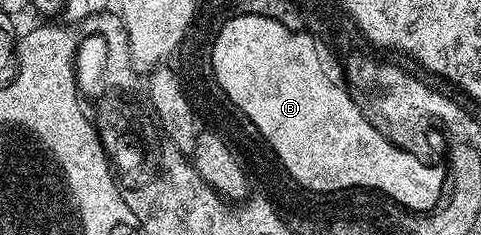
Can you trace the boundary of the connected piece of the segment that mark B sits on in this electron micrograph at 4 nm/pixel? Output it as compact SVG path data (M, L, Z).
M238 16L233 17L222 25L222 41L216 45L214 65L216 72L222 75L223 94L227 101L237 106L243 114L255 124L256 130L260 132L266 143L269 144L270 150L277 156L277 163L282 165L285 172L294 172L297 180L306 180L312 186L314 192L339 192L342 189L385 189L385 194L391 196L392 200L401 205L402 208L409 210L414 214L429 213L437 208L440 203L441 194L447 181L447 169L439 165L426 166L418 162L412 154L396 150L394 144L388 142L385 135L377 127L372 126L358 112L354 112L354 100L341 88L340 85L334 84L332 77L326 73L326 64L324 60L316 58L316 46L307 33L293 32L280 22L272 18L260 16Z

